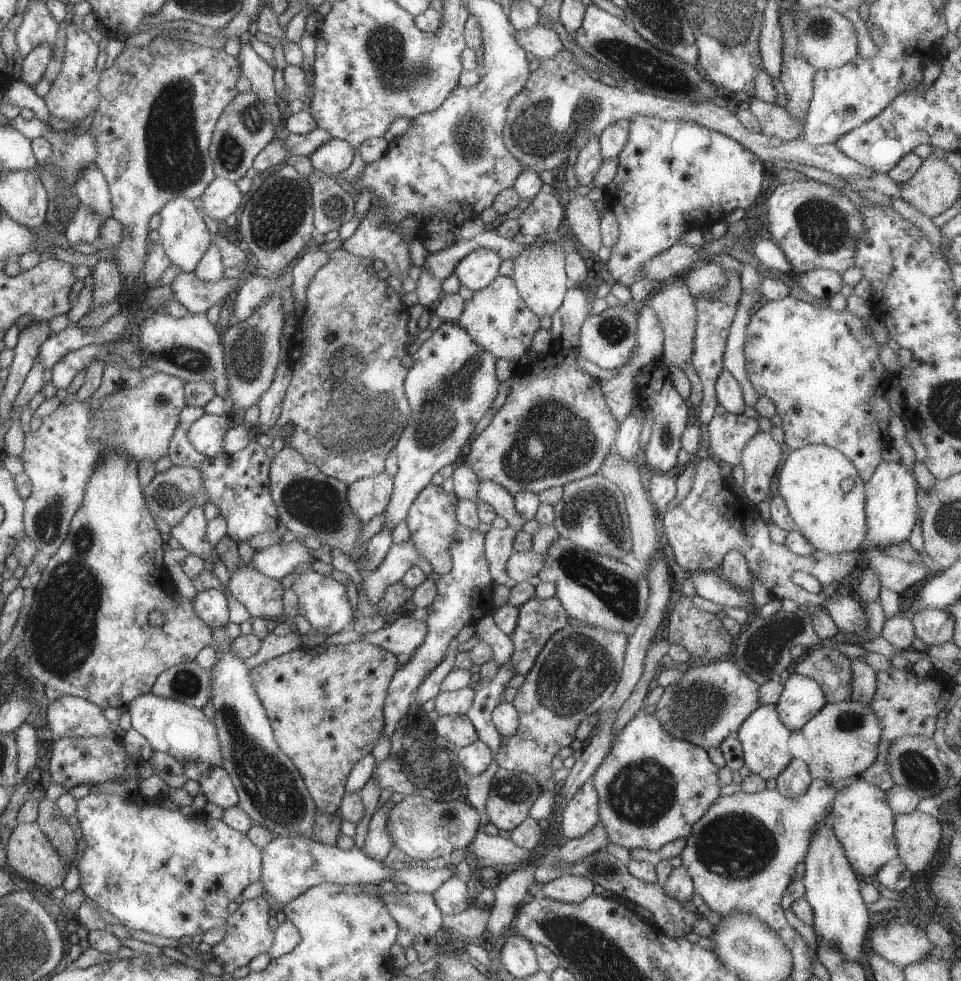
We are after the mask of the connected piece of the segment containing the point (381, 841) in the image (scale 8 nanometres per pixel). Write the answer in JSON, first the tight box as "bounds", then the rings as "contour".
{"bounds":[363,799,393,861],"contour":[[[389,799],[377,805],[368,823],[363,852],[376,861],[382,861],[393,848],[393,842],[389,840],[389,832],[387,832],[387,816],[391,808],[393,803]]]}

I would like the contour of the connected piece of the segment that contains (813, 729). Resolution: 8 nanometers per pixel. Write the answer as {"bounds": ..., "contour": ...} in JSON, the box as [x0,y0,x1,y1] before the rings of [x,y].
{"bounds":[801,699,881,784],"contour":[[[849,699],[827,703],[801,727],[801,734],[805,736],[813,756],[807,766],[809,776],[812,780],[824,780],[829,784],[832,780],[858,776],[875,762],[881,726],[869,704]]]}

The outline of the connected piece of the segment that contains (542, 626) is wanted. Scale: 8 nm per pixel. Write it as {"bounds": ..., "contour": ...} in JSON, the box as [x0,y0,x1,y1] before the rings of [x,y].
{"bounds":[510,596,569,676],"contour":[[[535,596],[531,597],[518,608],[518,620],[514,631],[510,634],[513,645],[510,663],[513,665],[515,674],[524,676],[529,672],[529,668],[533,666],[533,662],[539,654],[539,650],[543,648],[543,644],[547,639],[555,634],[561,628],[567,626],[567,617],[569,617],[557,597],[553,596],[547,599],[539,599]]]}

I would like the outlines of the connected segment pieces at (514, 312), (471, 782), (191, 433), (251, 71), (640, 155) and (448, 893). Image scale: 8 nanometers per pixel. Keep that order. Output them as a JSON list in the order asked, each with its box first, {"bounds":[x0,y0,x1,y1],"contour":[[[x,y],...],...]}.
[{"bounds":[455,275,539,361],"contour":[[[500,275],[493,278],[485,288],[473,292],[472,297],[465,301],[463,312],[455,324],[463,328],[477,346],[493,354],[493,358],[514,361],[528,350],[533,335],[539,329],[539,319],[521,300],[512,277]]]},{"bounds":[466,759,498,830],"contour":[[[493,759],[491,764],[487,767],[487,770],[477,774],[475,777],[470,777],[466,781],[466,802],[471,804],[479,818],[481,818],[480,830],[490,830],[489,818],[487,818],[487,812],[485,812],[485,802],[487,800],[487,794],[489,794],[489,788],[491,786],[492,776],[498,769],[497,762]]]},{"bounds":[186,414,236,458],"contour":[[[229,414],[201,415],[197,420],[186,426],[186,436],[191,446],[203,456],[213,458],[221,454],[221,440],[225,432],[233,427],[236,419]]]},{"bounds":[235,42,281,128],"contour":[[[240,42],[239,52],[235,56],[239,65],[240,73],[249,80],[250,90],[265,104],[265,110],[271,114],[271,124],[274,128],[279,126],[281,116],[277,110],[277,97],[279,94],[273,90],[273,69],[264,62],[249,44]]]},{"bounds":[603,114,763,289],"contour":[[[635,114],[629,116],[626,119],[629,122],[627,128],[627,139],[623,148],[618,152],[617,156],[617,170],[615,170],[615,176],[604,186],[603,188],[603,206],[604,209],[609,209],[611,214],[615,216],[617,220],[619,236],[616,241],[611,245],[609,259],[605,262],[607,272],[613,278],[613,282],[621,284],[629,289],[629,286],[637,280],[641,280],[641,270],[643,270],[643,264],[647,260],[651,260],[653,256],[657,256],[659,252],[667,250],[671,245],[680,242],[680,237],[683,232],[687,232],[694,228],[706,229],[709,228],[716,222],[724,220],[725,216],[731,212],[741,208],[752,207],[756,205],[758,200],[759,190],[761,190],[761,182],[763,182],[763,163],[757,156],[751,154],[748,150],[745,150],[738,142],[735,142],[732,138],[721,134],[720,132],[709,130],[700,124],[691,121],[679,121],[679,120],[661,120],[655,116],[639,116]]]},{"bounds":[430,873,470,915],"contour":[[[454,873],[430,895],[443,915],[454,915],[470,906],[465,879]]]}]

